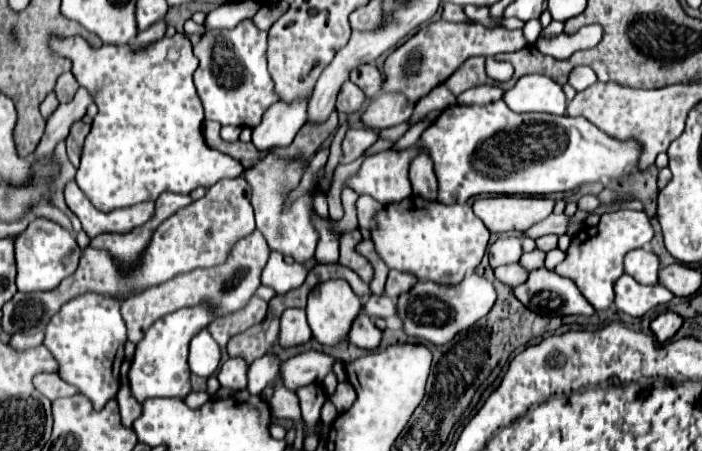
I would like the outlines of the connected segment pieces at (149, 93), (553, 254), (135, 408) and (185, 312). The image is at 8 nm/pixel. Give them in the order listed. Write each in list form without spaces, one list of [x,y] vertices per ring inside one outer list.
[[[174,34],[174,38],[162,38],[156,44],[144,48],[144,52],[132,52],[132,46],[114,48],[106,44],[94,50],[82,38],[52,38],[52,48],[72,60],[72,74],[76,82],[92,90],[94,102],[98,106],[92,130],[84,142],[82,162],[76,172],[76,184],[98,210],[112,212],[116,208],[128,208],[148,200],[154,202],[162,192],[190,194],[198,186],[210,188],[226,176],[238,178],[244,172],[238,160],[224,152],[208,148],[204,142],[204,112],[192,82],[192,74],[198,68],[198,60],[192,54],[192,44],[188,36]]]
[[[558,248],[550,250],[550,252],[546,254],[546,268],[548,268],[548,270],[554,270],[564,258],[566,258],[566,252],[562,252],[562,250],[558,250]]]
[[[124,386],[120,388],[116,400],[118,400],[118,406],[120,406],[120,418],[122,418],[122,424],[124,424],[126,428],[132,428],[132,422],[140,416],[140,404],[138,404],[136,400],[132,400],[128,388],[124,388]]]
[[[182,308],[178,312],[166,314],[164,318],[152,324],[144,340],[136,346],[136,354],[132,358],[132,366],[128,372],[130,390],[138,402],[156,396],[186,398],[190,394],[192,388],[190,388],[190,368],[188,368],[188,344],[192,336],[210,322],[212,316],[208,316],[208,308]]]

